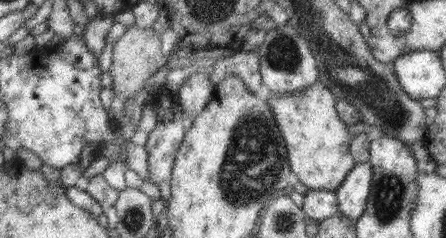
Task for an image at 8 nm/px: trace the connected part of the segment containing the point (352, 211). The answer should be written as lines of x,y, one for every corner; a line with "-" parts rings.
370,162
356,164
342,181
341,187
335,191
338,200
338,211
350,221
357,219
366,209
373,169

